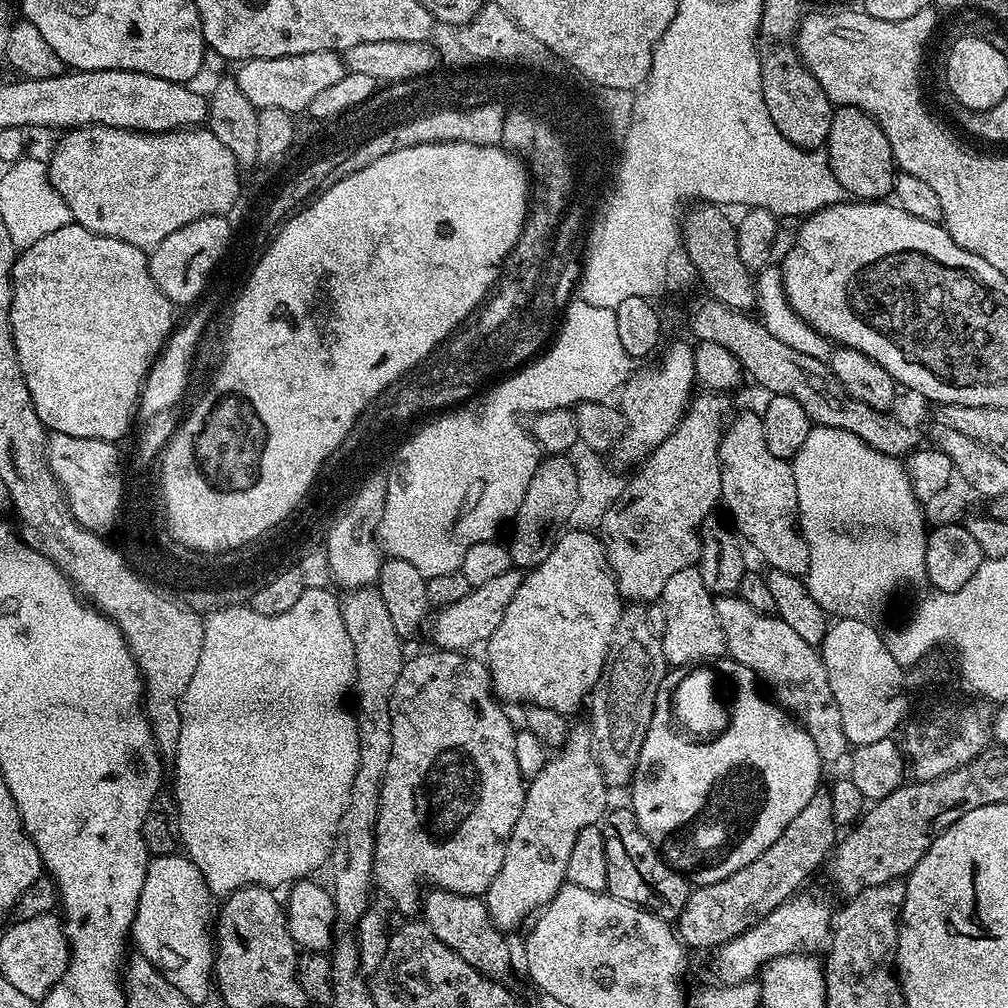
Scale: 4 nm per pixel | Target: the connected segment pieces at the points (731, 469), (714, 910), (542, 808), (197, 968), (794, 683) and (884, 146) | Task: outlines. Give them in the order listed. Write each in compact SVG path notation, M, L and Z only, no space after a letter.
M759 411L738 412L727 421L720 443L723 507L728 507L731 523L743 543L751 551L753 548L768 563L769 569L777 568L791 576L807 577L810 550L798 527L798 486L794 486L792 465L782 458L774 458L774 453L766 447Z
M817 790L814 798L810 798L810 802L806 802L806 806L802 806L799 814L790 821L790 826L782 830L778 842L754 858L750 866L734 870L734 874L730 874L730 878L722 878L722 882L696 886L689 891L686 906L674 924L680 939L692 950L715 950L738 938L797 895L819 868L821 871L837 843L838 825L832 817L828 792Z
M573 727L564 747L549 758L546 766L533 780L527 781L522 814L518 814L518 822L514 822L506 858L502 858L502 870L494 874L494 882L490 882L487 892L482 897L488 908L488 916L497 928L509 930L508 928L518 927L528 915L531 917L539 913L544 905L552 901L554 894L558 894L558 890L564 887L566 862L570 862L570 850L574 850L574 842L578 839L578 834L586 830L586 826L600 824L603 821L609 807L608 792L609 785L605 784L604 775L592 752L591 731L587 727Z
M173 854L170 856L153 856L148 861L148 869L146 870L146 882L142 886L142 898L138 898L138 910L136 917L132 923L131 939L136 940L139 955L145 956L154 967L156 967L163 976L170 982L170 986L175 986L182 994L186 994L186 998L190 998L193 1006L200 1006L208 1000L208 991L211 993L214 988L214 977L212 974L212 962L214 959L214 936L210 931L210 917L214 912L214 904L212 908L213 893L209 892L208 884L202 878L202 874L198 870L198 866L194 866L194 862L188 859L184 854Z
M733 594L731 596L717 596L715 597L715 602L716 609L718 610L718 622L722 622L722 634L726 638L727 655L729 657L732 655L732 660L735 661L735 663L746 666L756 676L757 681L767 689L770 693L771 699L775 701L775 703L779 704L780 707L783 708L801 728L804 728L806 734L810 734L810 738L814 738L814 746L818 746L818 754L825 765L832 764L835 760L840 760L842 758L844 760L845 757L849 755L850 745L846 738L846 730L842 730L842 713L838 710L838 702L834 702L834 694L830 690L830 678L826 674L824 659L820 657L819 651L817 651L814 645L810 642L802 642L802 638L798 638L798 634L794 634L794 630L790 630L790 626L786 626L786 622L782 622L779 616L754 610L754 606L750 606L750 602L746 602L738 594Z
M837 107L832 114L826 151L830 162L830 170L834 174L834 178L838 178L841 189L847 195L848 192L852 195L849 197L860 202L880 202L887 197L884 196L887 192L889 195L893 191L894 161L890 150L890 142L886 142L886 134L882 130L882 126L878 126L878 122L870 114L866 114L857 108Z

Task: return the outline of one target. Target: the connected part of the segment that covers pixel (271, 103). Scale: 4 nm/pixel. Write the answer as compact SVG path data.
M311 52L297 56L283 56L282 58L258 58L246 60L234 72L234 79L238 82L238 90L250 98L256 109L273 108L286 110L293 114L303 113L304 109L314 102L314 97L322 94L334 82L339 82L346 71L341 53Z

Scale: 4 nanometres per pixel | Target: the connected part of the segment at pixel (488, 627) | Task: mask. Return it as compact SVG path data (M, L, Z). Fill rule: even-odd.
M509 570L471 589L459 602L439 609L430 620L432 640L436 643L433 645L446 652L464 652L472 650L475 644L483 645L490 634L498 630L498 622L502 622L502 614L506 614L506 606L510 606L510 598L514 598L514 590L518 590L521 579L519 571Z

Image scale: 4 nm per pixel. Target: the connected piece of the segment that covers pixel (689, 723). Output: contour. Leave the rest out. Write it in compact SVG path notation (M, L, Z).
M717 658L715 660L701 660L699 664L689 667L687 671L683 667L671 667L665 673L665 682L661 688L661 692L665 694L668 701L670 701L672 710L668 721L666 721L665 728L674 728L674 740L678 746L694 746L706 745L714 742L717 738L722 738L723 734L730 728L731 722L735 717L735 712L730 708L726 708L726 698L732 692L732 684L735 681L732 677L729 665L724 665L723 659Z

